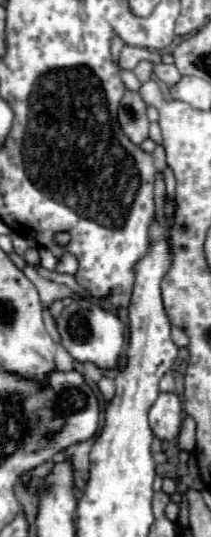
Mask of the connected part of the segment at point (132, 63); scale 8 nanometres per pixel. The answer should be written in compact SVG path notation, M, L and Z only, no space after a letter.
M124 45L120 51L120 69L134 69L140 61L152 61L152 63L160 63L160 55L144 49L144 47L132 47L132 45Z

